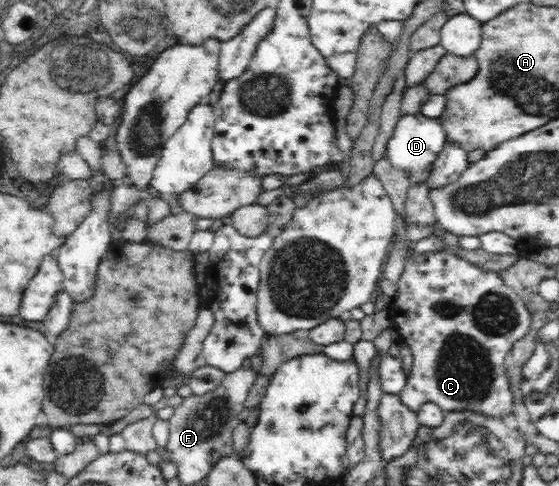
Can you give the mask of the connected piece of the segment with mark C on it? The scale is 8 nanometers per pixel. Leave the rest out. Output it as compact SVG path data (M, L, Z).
M449 251L406 258L405 271L398 282L396 299L386 308L393 315L418 314L418 324L410 324L410 338L399 338L410 345L412 360L407 384L397 394L407 410L416 413L421 404L433 402L443 411L448 409L476 409L490 415L509 418L512 403L508 379L504 372L504 357L511 346L526 335L531 314L522 297L504 282L499 272L476 263L457 258Z

